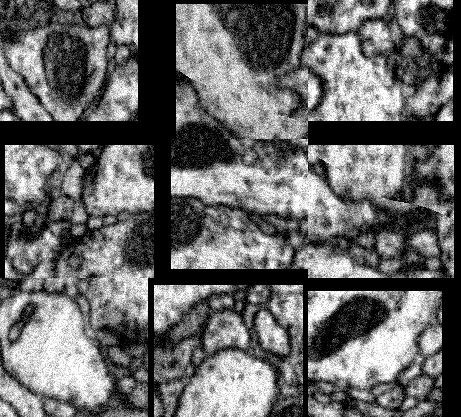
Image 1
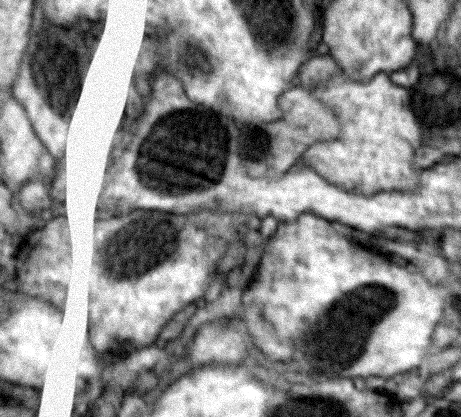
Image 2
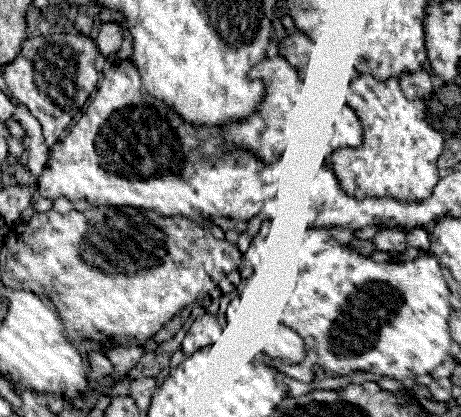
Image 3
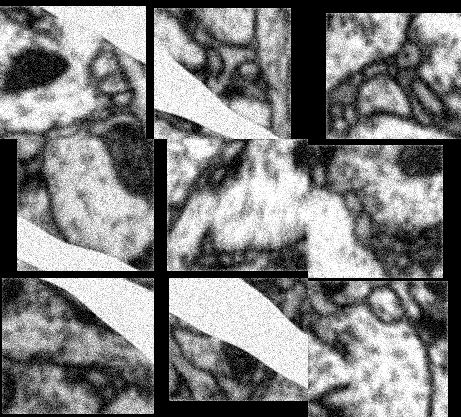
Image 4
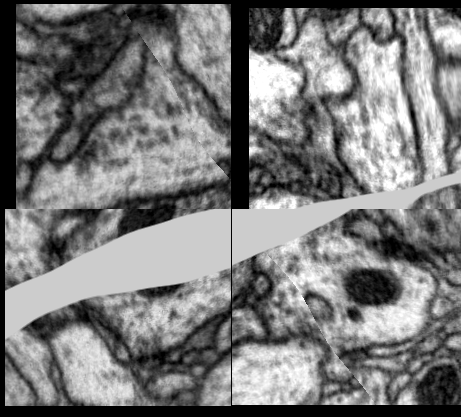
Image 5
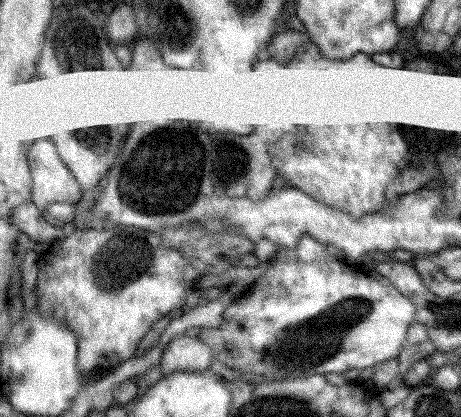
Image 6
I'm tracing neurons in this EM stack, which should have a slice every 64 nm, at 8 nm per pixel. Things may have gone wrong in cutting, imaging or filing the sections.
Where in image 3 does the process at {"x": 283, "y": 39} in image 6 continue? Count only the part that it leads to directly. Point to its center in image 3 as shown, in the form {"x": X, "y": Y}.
{"x": 299, "y": 49}

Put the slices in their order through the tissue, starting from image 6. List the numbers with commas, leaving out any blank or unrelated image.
6, 2, 3, 1, 4, 5

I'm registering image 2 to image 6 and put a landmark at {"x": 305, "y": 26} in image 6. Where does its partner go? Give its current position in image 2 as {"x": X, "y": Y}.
{"x": 330, "y": 51}

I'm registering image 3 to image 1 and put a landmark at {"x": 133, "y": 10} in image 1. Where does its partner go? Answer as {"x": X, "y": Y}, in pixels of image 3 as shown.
{"x": 147, "y": 20}

